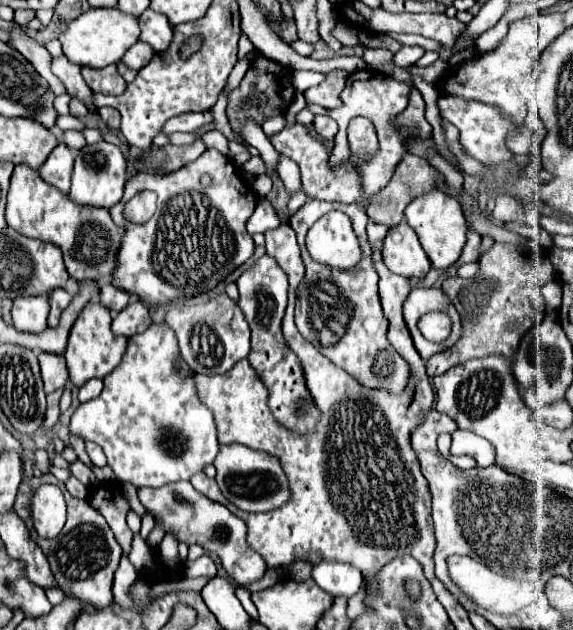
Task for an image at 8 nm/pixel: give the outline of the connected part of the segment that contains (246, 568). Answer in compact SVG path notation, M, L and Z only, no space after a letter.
M174 482L162 488L138 488L138 498L146 512L164 526L166 534L172 532L178 542L186 542L188 546L200 544L206 552L216 552L224 570L234 578L238 586L246 586L264 576L266 562L248 546L246 524L228 512L226 506L216 504L196 492L190 482Z

